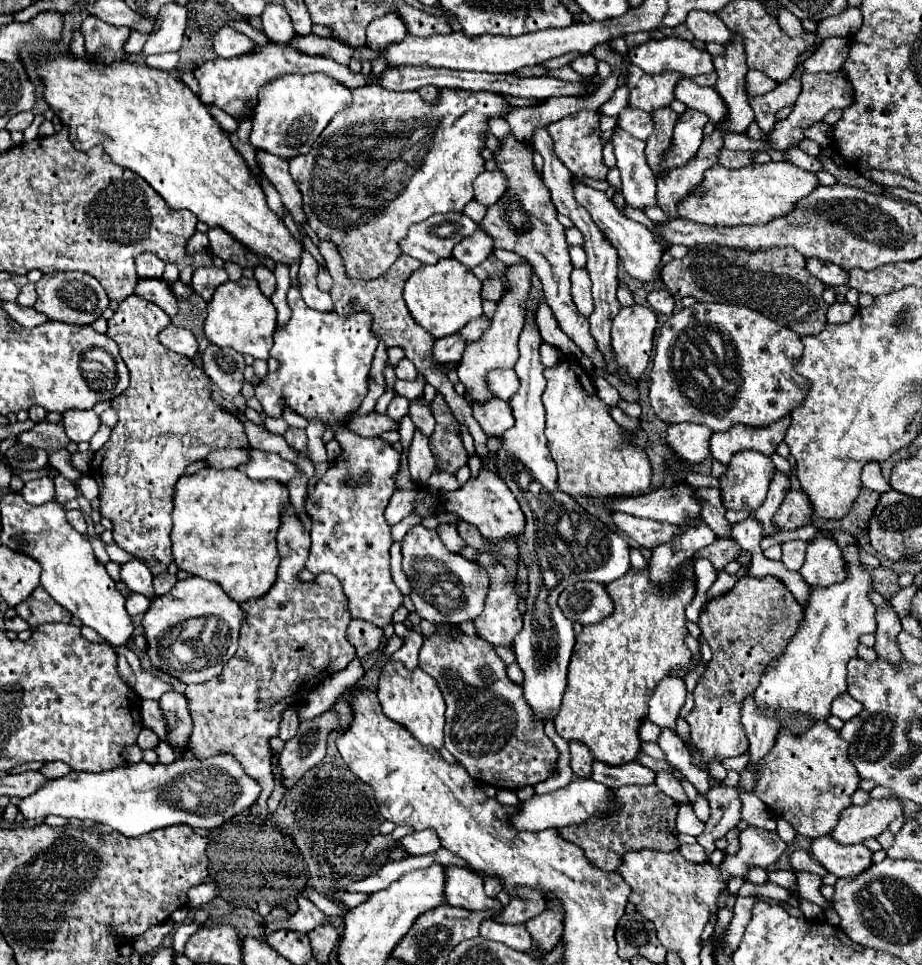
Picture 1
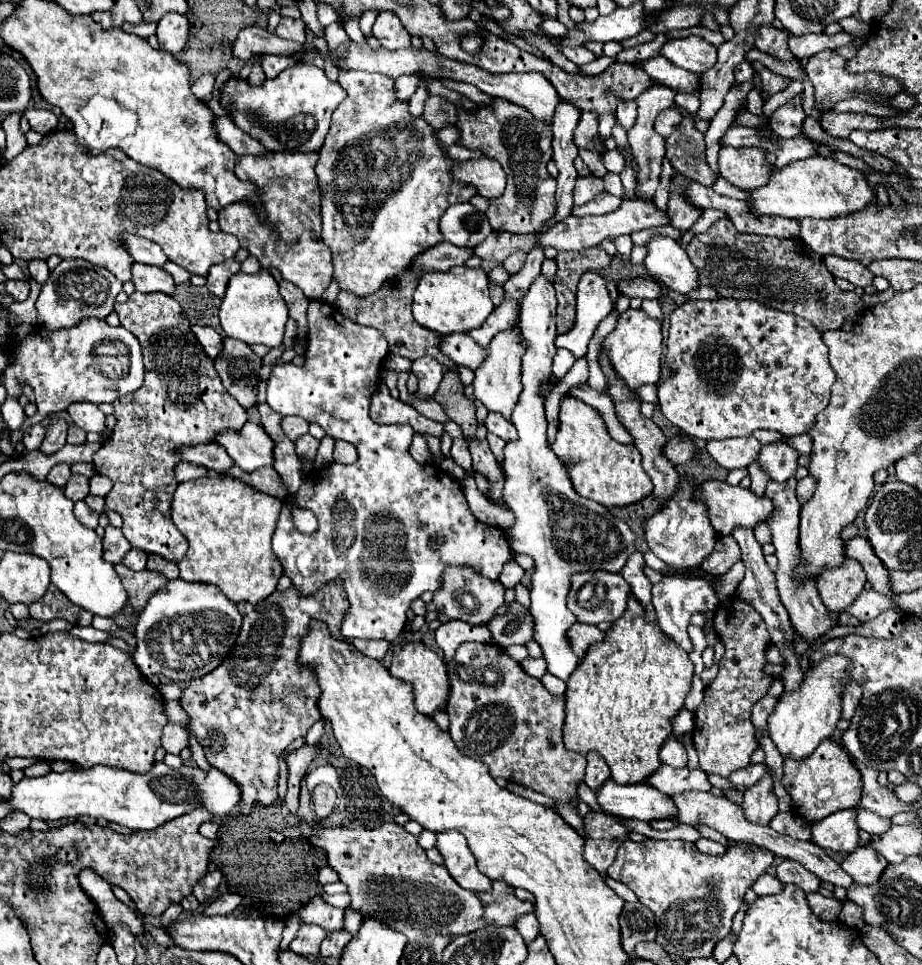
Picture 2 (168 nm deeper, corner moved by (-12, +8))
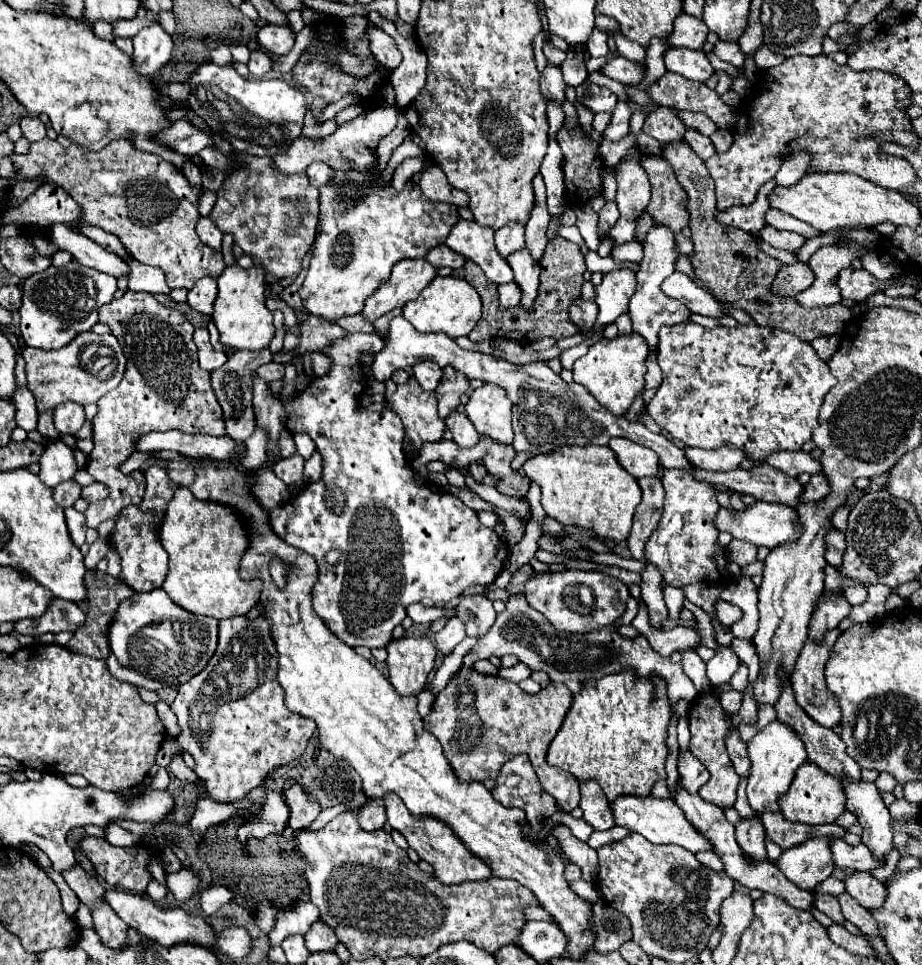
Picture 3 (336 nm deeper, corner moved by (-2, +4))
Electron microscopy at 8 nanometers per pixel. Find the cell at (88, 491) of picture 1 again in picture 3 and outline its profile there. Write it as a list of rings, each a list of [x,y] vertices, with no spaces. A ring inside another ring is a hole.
[[[94,483],[94,485],[82,489],[82,499],[84,499],[86,503],[94,503],[94,501],[106,499],[108,493],[110,493],[110,491],[108,491],[106,485],[102,485],[102,483]]]

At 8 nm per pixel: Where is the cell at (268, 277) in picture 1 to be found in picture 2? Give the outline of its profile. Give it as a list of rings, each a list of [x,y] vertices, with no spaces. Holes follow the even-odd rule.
[[[280,281],[280,295],[284,297],[288,309],[290,309],[290,317],[296,319],[298,323],[298,331],[300,331],[300,339],[306,339],[306,309],[308,309],[308,299],[304,297],[304,293],[300,293],[300,289],[296,289],[292,283],[288,281]]]

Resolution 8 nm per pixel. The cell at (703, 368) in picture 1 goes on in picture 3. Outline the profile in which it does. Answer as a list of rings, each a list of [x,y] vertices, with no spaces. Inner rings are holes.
[[[688,321],[686,325],[662,327],[658,351],[664,381],[648,403],[652,419],[686,447],[720,449],[732,445],[754,463],[764,463],[776,451],[800,451],[812,439],[824,395],[836,385],[828,365],[816,355],[810,343],[800,341],[792,333],[760,325],[738,325],[734,329],[718,325],[704,329]]]

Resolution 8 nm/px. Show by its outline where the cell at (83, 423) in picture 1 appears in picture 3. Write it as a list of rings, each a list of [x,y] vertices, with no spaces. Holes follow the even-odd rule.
[[[62,403],[54,409],[54,425],[60,435],[74,435],[84,423],[84,407],[78,403]]]

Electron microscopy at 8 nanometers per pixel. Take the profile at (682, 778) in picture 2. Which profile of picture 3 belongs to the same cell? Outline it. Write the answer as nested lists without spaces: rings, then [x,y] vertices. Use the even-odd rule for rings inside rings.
[[[687,717],[680,718],[677,724],[677,739],[680,747],[678,757],[678,773],[680,773],[680,783],[686,791],[698,793],[698,789],[710,779],[708,769],[700,761],[696,761],[689,751],[689,740],[691,733]]]

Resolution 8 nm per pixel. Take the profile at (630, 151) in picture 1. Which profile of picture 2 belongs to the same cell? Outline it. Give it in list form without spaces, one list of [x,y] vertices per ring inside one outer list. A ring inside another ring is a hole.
[[[620,101],[618,109],[616,109],[616,117],[618,117],[618,123],[622,125],[624,131],[632,129],[632,125],[636,123],[636,103],[634,101]]]

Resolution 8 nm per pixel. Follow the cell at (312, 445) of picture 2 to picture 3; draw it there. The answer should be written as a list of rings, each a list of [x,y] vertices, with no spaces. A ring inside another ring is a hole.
[[[294,453],[294,455],[288,457],[288,459],[278,461],[278,463],[272,467],[274,475],[276,475],[278,479],[282,479],[286,485],[294,485],[294,483],[302,481],[302,469],[304,469],[304,459],[302,459],[298,453]]]

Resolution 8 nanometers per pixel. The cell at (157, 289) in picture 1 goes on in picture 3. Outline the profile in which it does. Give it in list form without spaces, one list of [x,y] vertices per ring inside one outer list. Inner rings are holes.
[[[50,225],[50,239],[62,249],[74,255],[74,259],[86,267],[110,273],[114,277],[128,275],[128,265],[114,253],[102,249],[98,243],[90,241],[82,233],[70,229],[68,225]]]

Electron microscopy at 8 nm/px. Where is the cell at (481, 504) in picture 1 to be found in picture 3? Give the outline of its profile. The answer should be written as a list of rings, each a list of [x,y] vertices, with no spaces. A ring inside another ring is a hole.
[[[458,411],[450,413],[450,417],[446,417],[446,427],[452,431],[454,441],[460,447],[472,447],[478,443],[478,433],[466,415],[462,415]]]

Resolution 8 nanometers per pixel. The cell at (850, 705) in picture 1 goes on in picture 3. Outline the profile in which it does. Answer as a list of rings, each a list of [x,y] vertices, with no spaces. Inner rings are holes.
[[[834,629],[834,631],[828,631],[824,641],[820,643],[812,643],[812,641],[806,641],[806,645],[802,647],[800,651],[800,657],[796,661],[796,667],[794,667],[794,673],[792,673],[792,689],[794,689],[794,697],[798,701],[798,705],[806,711],[806,715],[810,719],[814,719],[818,725],[822,727],[834,727],[840,723],[840,707],[838,707],[838,701],[834,699],[834,695],[826,689],[826,681],[824,681],[824,665],[828,661],[828,655],[830,655],[830,649],[834,645],[834,641],[838,639],[840,635],[840,629]]]

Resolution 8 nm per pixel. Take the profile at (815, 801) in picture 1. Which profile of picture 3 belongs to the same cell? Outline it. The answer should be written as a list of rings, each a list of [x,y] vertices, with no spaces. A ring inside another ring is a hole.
[[[810,761],[798,767],[788,793],[780,799],[782,815],[792,823],[806,823],[806,825],[834,823],[846,811],[844,805],[846,805],[846,797],[842,797],[842,787],[838,785],[838,781]]]

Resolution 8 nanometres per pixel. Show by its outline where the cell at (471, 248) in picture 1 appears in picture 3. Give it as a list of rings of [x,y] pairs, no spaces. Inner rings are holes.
[[[404,259],[398,261],[398,265],[394,265],[390,279],[366,301],[364,309],[362,309],[362,317],[366,317],[366,321],[374,323],[378,317],[386,315],[388,311],[396,309],[396,307],[404,307],[408,301],[414,301],[420,291],[436,277],[436,267],[432,267],[428,261],[424,259]]]

